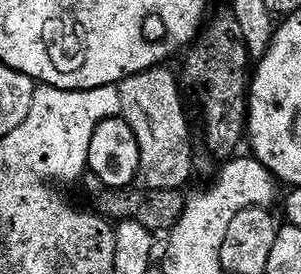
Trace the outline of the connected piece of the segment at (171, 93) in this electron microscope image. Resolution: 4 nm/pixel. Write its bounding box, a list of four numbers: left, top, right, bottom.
[121,67,193,190]

